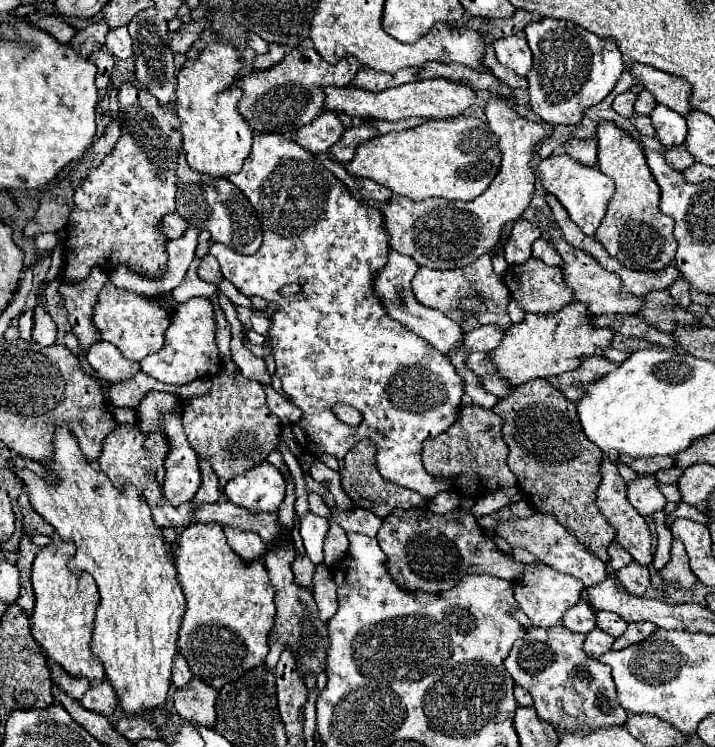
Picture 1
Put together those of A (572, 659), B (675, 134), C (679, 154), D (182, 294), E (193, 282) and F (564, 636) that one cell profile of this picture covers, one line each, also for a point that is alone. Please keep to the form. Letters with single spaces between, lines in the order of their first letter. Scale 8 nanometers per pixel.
A F
B
C
D E

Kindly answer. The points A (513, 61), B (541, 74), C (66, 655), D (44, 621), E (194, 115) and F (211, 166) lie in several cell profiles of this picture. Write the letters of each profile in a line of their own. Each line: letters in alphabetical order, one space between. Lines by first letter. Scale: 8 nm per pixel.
A
B
C D
E F

